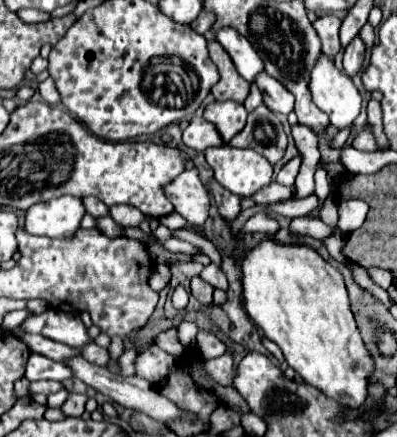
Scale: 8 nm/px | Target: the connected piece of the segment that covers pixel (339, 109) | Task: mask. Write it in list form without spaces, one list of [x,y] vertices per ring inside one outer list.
[[[321,53],[309,79],[313,103],[329,115],[331,125],[345,129],[361,111],[361,95],[353,81],[343,75],[329,55]]]

